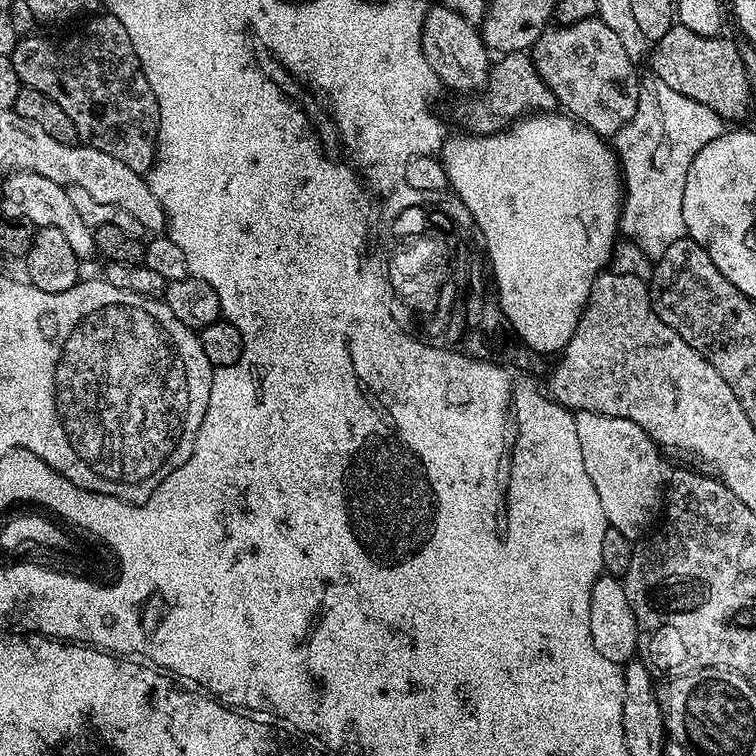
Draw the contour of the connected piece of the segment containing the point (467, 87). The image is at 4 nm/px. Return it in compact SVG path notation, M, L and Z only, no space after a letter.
M450 6L429 7L424 14L424 29L420 41L422 54L426 54L426 62L430 62L430 70L438 74L441 85L445 89L453 88L456 92L472 92L468 94L476 94L487 89L490 53L473 21L460 16Z

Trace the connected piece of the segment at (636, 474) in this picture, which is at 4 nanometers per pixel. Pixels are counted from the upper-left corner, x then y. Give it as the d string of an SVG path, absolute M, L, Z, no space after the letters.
M580 411L574 414L574 418L583 466L598 491L609 527L618 530L628 539L638 539L656 516L659 517L664 506L664 469L662 470L659 445L637 423L629 419L600 415L594 411Z

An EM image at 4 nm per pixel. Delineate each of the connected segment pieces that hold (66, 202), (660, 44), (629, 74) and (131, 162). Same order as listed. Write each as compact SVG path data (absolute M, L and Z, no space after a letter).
M14 172L11 176L3 177L4 200L11 211L23 216L36 228L57 228L74 249L74 254L81 262L88 262L91 256L97 255L96 237L94 230L78 215L74 202L70 202L70 194L65 185L50 182L50 178L42 178L37 172Z
M679 22L673 23L662 38L655 41L650 48L652 60L651 75L656 76L670 90L678 90L678 94L686 94L686 98L694 98L694 102L702 102L710 110L714 110L725 122L740 120L748 112L748 103L754 100L750 90L750 82L746 78L746 66L740 57L737 41L723 40L723 35L703 37L694 34Z
M593 18L567 26L550 26L531 48L530 55L542 82L554 94L557 105L573 120L580 121L600 136L612 138L627 126L630 118L634 118L640 93L638 75L636 76L637 65L630 54L626 54L622 41L614 35L610 26L606 26L606 22Z
M89 15L77 32L65 36L19 37L11 54L12 65L23 87L42 90L46 98L54 98L70 114L81 145L102 150L102 154L110 154L110 158L126 162L130 170L144 174L156 163L158 102L150 82L146 82L138 54L134 54L126 26L116 16L100 15Z

